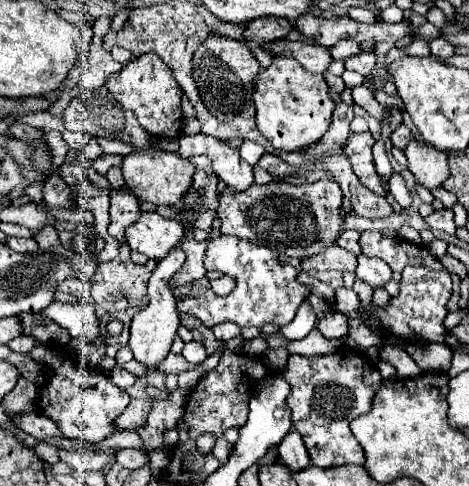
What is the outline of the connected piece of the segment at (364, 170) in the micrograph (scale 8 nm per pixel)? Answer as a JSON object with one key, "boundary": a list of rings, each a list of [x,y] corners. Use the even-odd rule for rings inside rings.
{"boundary":[[[370,132],[350,134],[350,138],[346,142],[346,154],[348,154],[352,170],[360,178],[360,182],[366,188],[370,188],[372,192],[380,194],[380,176],[374,168],[372,146],[374,146],[374,138]]]}

